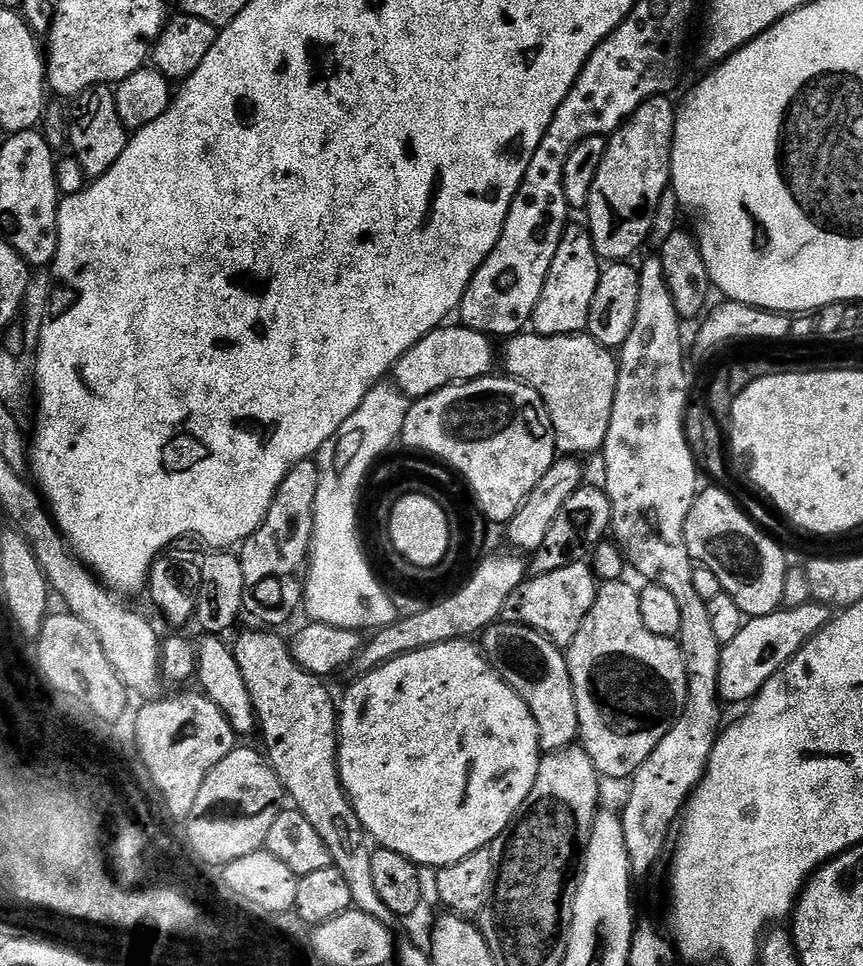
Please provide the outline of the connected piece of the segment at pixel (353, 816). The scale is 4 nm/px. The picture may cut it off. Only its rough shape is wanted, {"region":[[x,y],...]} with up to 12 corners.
{"region":[[275,631],[236,661],[266,759],[342,870],[391,925],[374,841],[340,781],[338,704]]}

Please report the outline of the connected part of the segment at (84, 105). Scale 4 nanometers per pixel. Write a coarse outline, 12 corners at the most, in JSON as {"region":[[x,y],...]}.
{"region":[[98,84],[66,112],[67,147],[85,177],[122,158],[129,129]]}

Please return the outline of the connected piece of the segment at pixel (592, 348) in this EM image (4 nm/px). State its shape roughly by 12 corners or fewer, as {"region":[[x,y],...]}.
{"region":[[525,330],[503,371],[542,398],[557,453],[599,453],[618,360],[587,334]]}

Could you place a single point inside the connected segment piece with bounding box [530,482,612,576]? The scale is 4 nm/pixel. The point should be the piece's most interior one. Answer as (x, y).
(585, 518)

